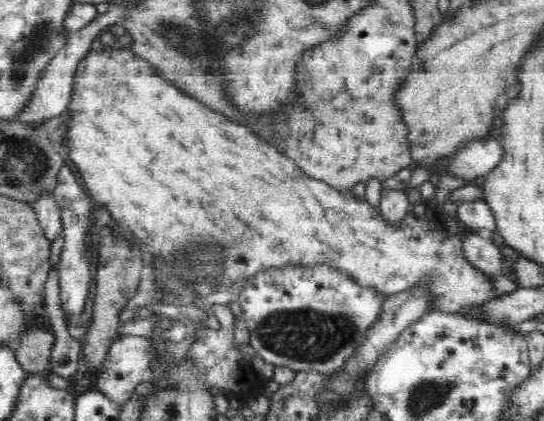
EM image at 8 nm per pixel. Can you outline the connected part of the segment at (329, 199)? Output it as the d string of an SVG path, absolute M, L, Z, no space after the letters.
M116 45L113 46L113 50L103 50L103 52L93 50L85 60L80 61L73 80L70 106L66 109L68 120L64 140L67 150L69 150L68 158L73 160L77 173L81 174L81 178L85 182L85 190L93 203L96 207L105 208L116 222L121 222L127 228L131 228L133 236L137 240L141 240L140 244L148 252L145 255L146 260L152 260L155 256L160 256L160 258L169 260L169 262L173 262L175 258L181 260L181 254L185 254L185 250L191 250L195 246L207 246L207 244L213 242L223 250L223 258L225 258L223 270L221 270L219 280L215 284L217 288L231 288L235 282L253 278L258 272L267 272L269 268L283 268L284 265L289 264L331 264L334 268L346 272L359 284L374 285L379 292L387 297L403 292L407 288L426 283L426 288L430 288L430 292L434 292L431 311L454 313L477 321L480 321L480 318L477 312L473 310L473 305L483 304L485 300L491 300L492 297L506 295L495 289L493 277L481 273L479 269L465 261L461 240L463 230L459 226L459 222L455 222L449 216L443 205L435 204L435 200L422 200L420 203L410 205L406 217L391 225L381 217L377 208L367 203L366 199L359 199L355 195L343 195L343 192L335 190L327 183L305 176L294 160L285 156L275 145L261 139L249 127L229 120L226 116L223 116L223 113L215 112L214 109L203 105L194 97L187 96L161 75L139 74L139 76L133 76L133 74L127 74L127 72L133 72L133 52L131 52L131 49L124 47L117 50Z

